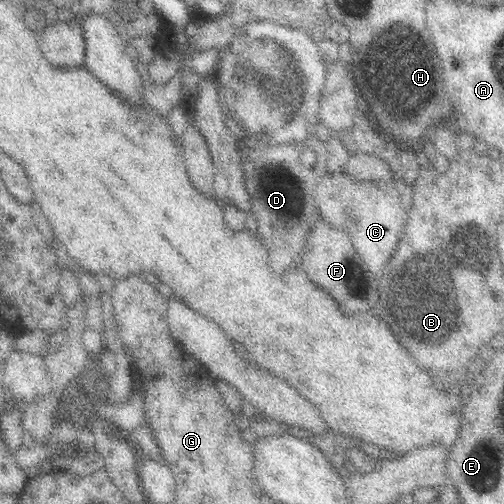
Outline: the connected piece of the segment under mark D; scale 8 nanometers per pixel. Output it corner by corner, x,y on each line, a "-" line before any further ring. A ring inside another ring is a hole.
318,133
304,142
296,144
268,143
255,137
236,137
236,153
246,174
246,190
250,194
252,214
258,224
260,240
266,246
270,270
276,274
288,274
298,268
302,248
308,240
308,234
314,226
316,206
314,206
314,188
318,180
326,174
325,141
-
284,176
284,180
282,180

